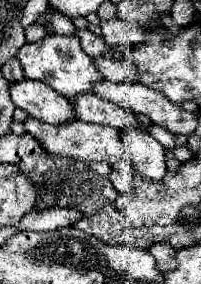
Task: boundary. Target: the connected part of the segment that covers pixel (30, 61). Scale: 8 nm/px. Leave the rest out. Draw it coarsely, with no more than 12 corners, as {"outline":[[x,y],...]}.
{"outline":[[78,37],[18,51],[24,75],[72,99],[104,77]]}

